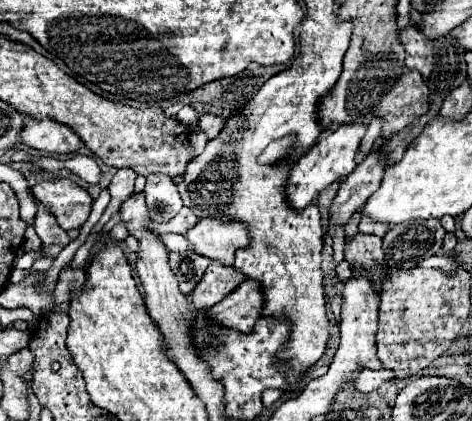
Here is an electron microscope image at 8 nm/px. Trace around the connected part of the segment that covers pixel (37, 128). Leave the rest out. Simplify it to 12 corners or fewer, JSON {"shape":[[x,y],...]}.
{"shape":[[27,117],[21,143],[55,155],[81,145],[71,127]]}

